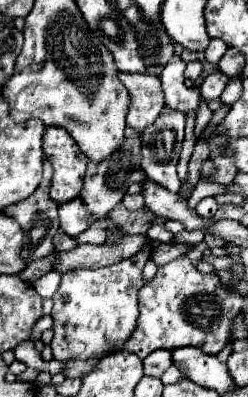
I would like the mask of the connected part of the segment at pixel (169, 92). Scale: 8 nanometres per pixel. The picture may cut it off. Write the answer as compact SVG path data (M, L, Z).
M173 56L163 72L161 72L161 82L163 82L163 92L165 92L165 104L173 110L181 110L181 112L197 112L199 108L199 100L201 94L197 92L197 88L187 88L183 84L183 70L185 70L185 62L181 56Z

